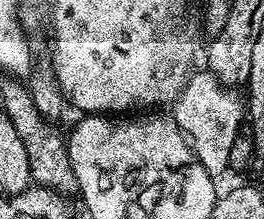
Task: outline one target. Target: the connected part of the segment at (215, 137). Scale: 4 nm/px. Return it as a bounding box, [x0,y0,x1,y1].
[173,69,245,177]

